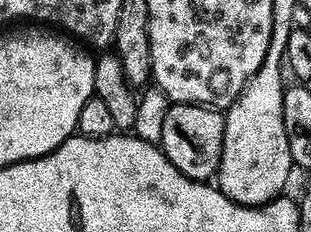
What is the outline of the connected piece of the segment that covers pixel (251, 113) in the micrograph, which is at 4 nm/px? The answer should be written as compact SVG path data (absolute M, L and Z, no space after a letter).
M272 16L272 37L270 46L266 50L266 58L262 66L248 79L240 97L226 110L224 118L224 141L222 142L222 162L218 173L218 187L231 198L235 204L266 204L277 199L288 180L288 175L294 172L294 165L290 158L290 146L286 146L286 130L282 122L282 98L286 81L285 52L287 39L293 30L294 22L288 16Z

